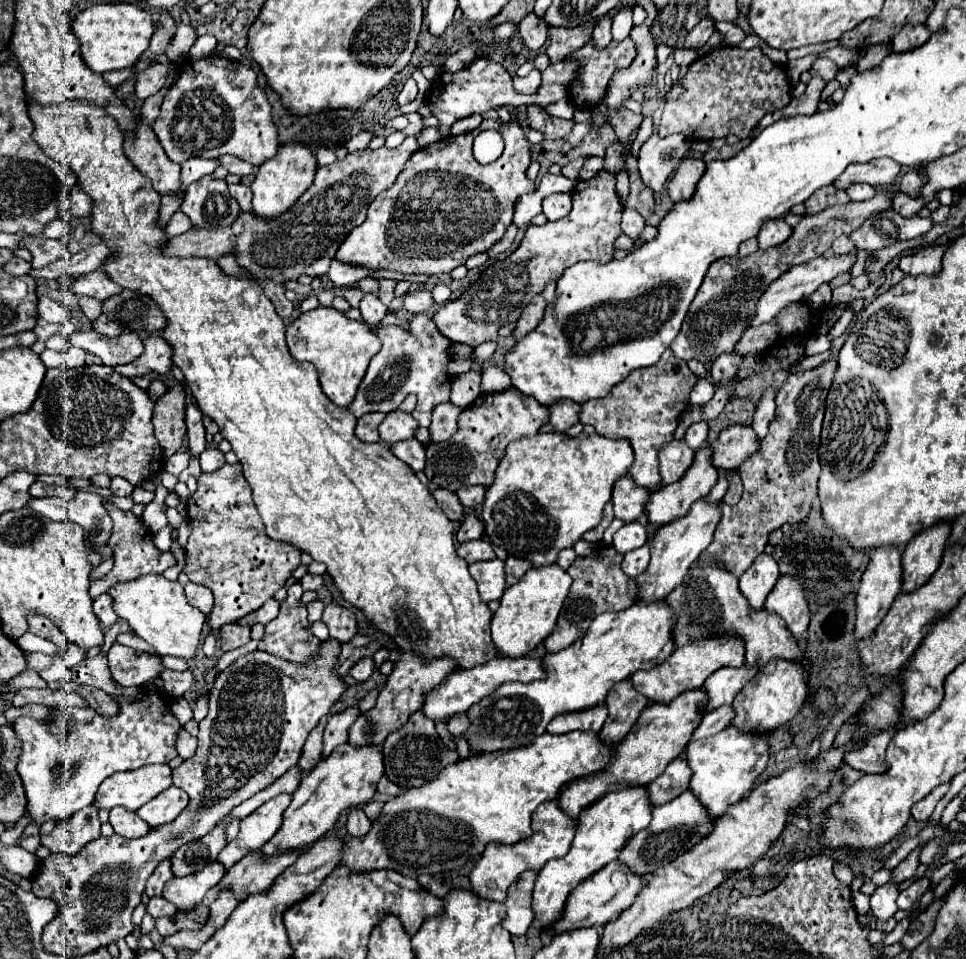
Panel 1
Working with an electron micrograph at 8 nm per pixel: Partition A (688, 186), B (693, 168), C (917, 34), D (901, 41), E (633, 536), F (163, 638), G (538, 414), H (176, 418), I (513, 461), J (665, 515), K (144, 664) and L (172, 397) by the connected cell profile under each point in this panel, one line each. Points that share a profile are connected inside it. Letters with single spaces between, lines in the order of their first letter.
A B
C D
E
F
G
H L
I
J
K

